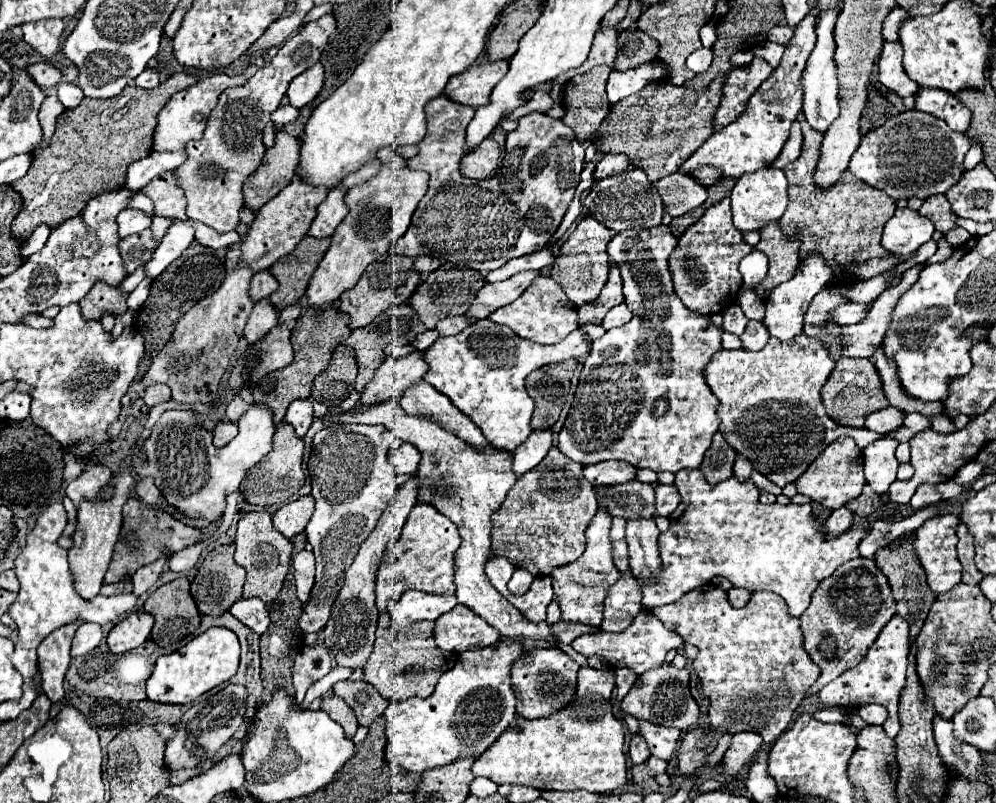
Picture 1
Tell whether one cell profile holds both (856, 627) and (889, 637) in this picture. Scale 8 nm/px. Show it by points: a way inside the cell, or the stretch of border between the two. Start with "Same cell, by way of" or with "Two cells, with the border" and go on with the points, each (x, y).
Two cells, with the border (818, 695), (819, 691), (826, 684), (836, 680), (840, 674), (857, 666), (857, 663), (863, 660), (868, 648), (876, 641), (882, 628), (895, 615)

